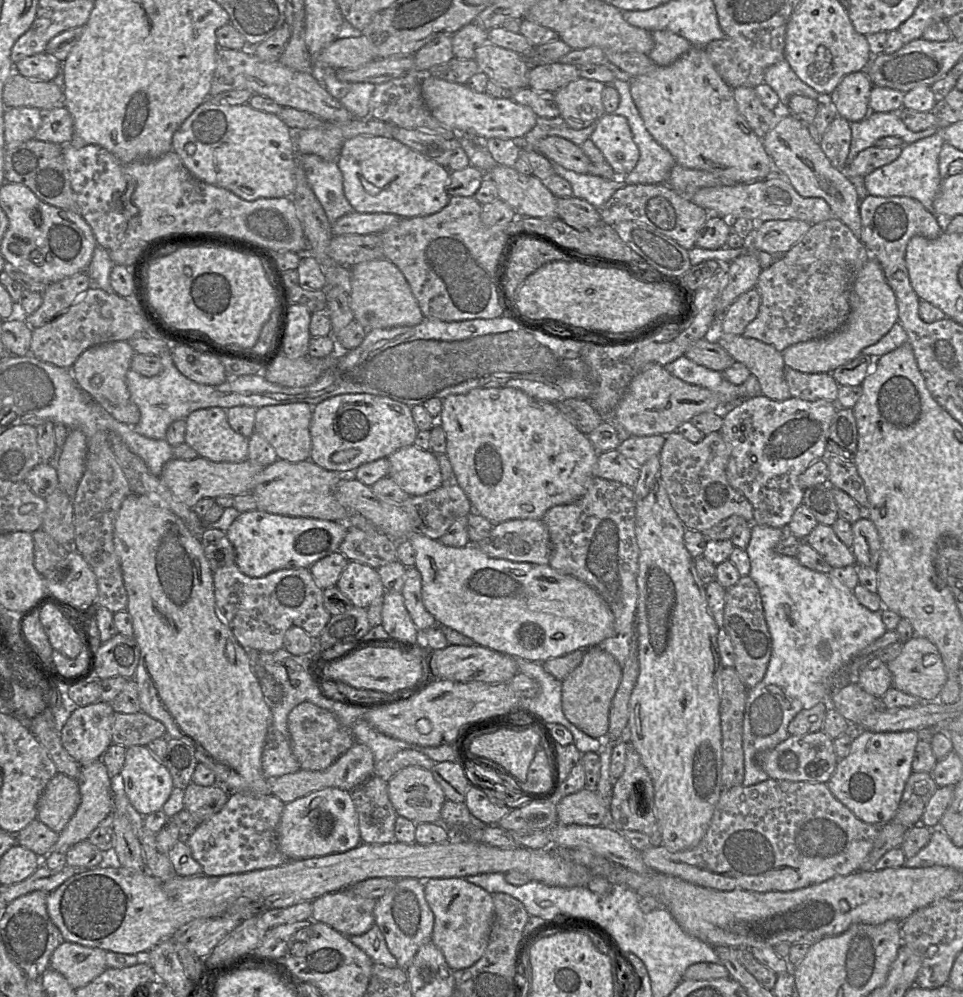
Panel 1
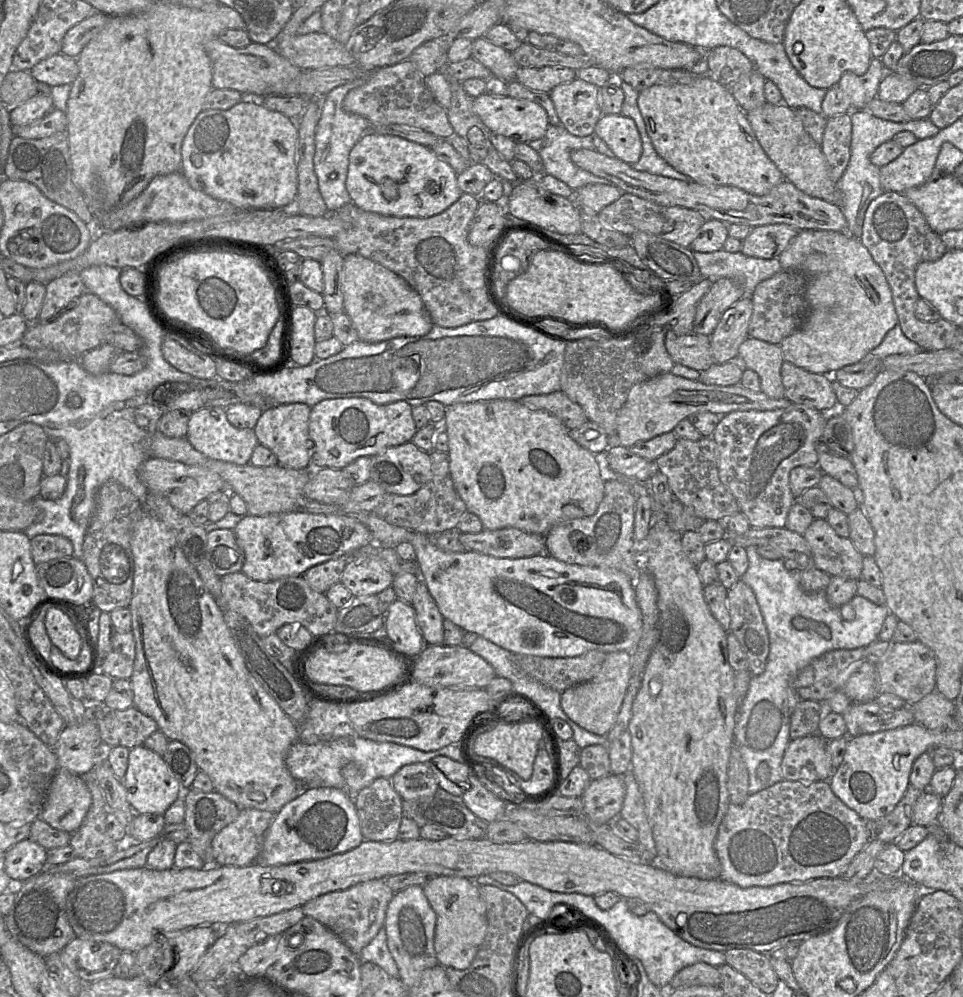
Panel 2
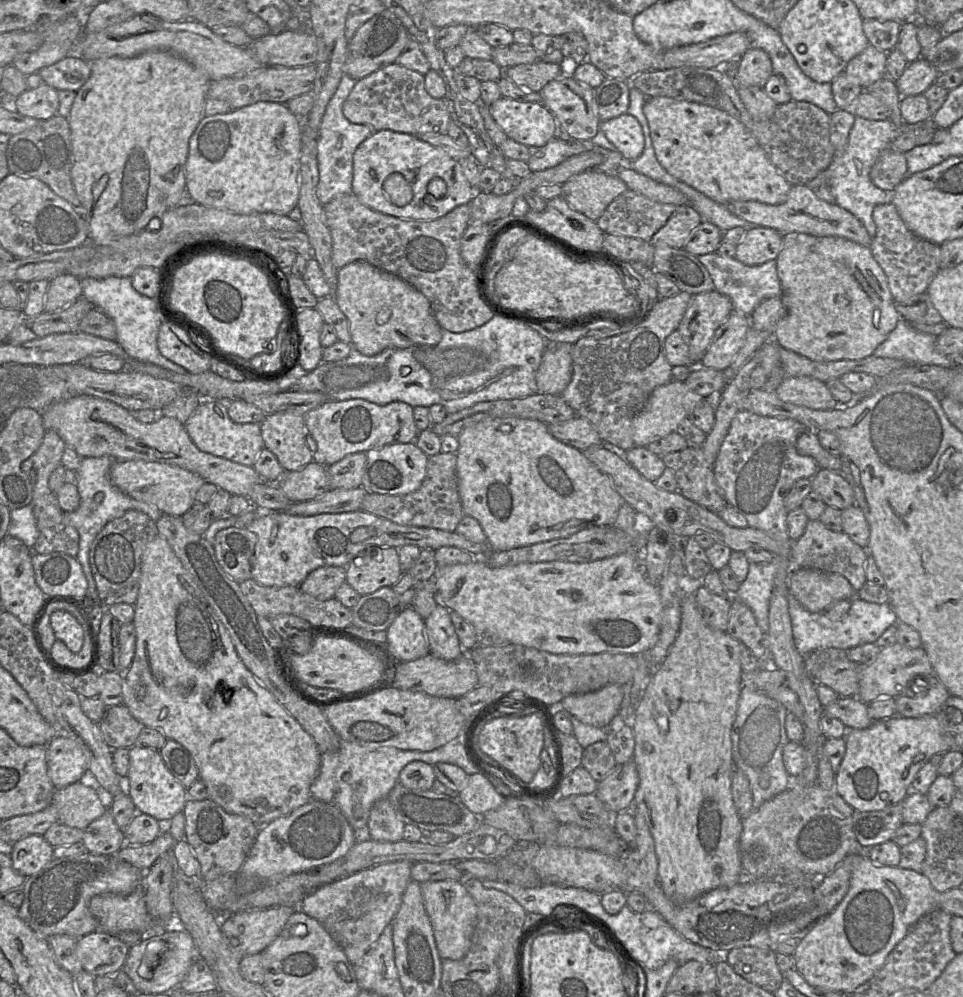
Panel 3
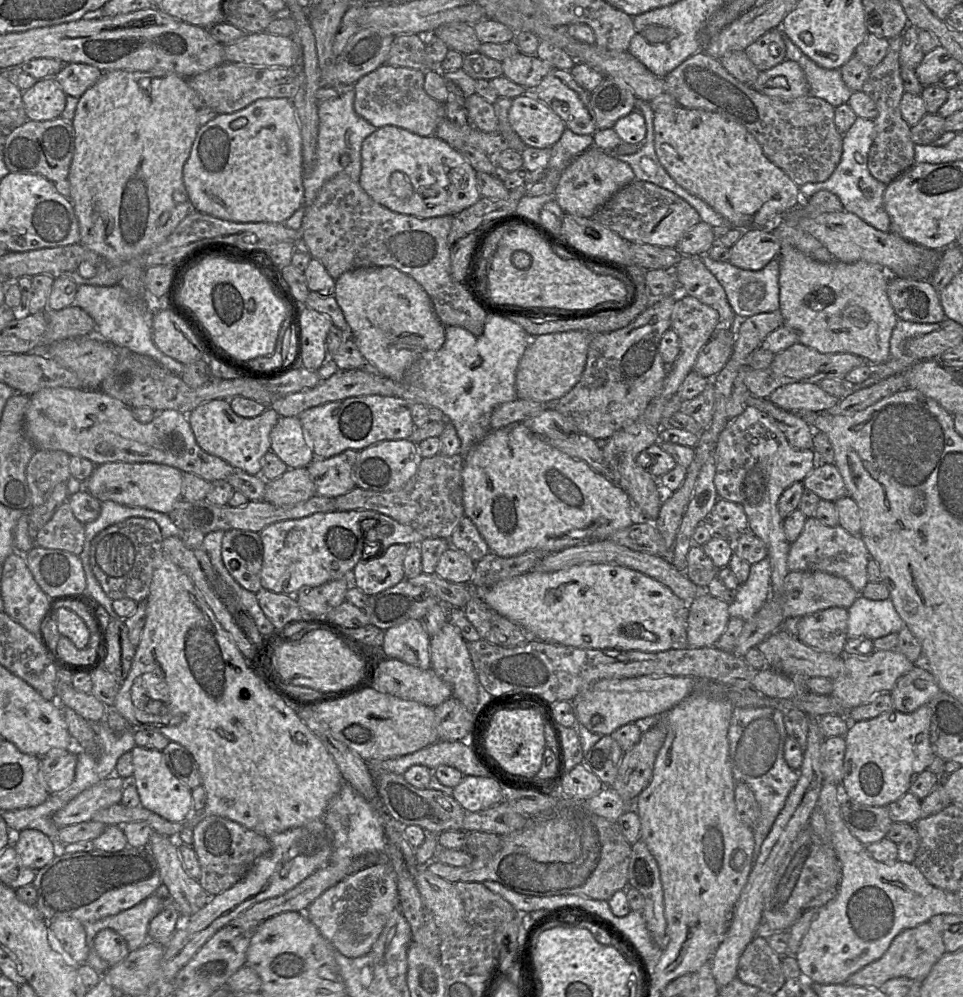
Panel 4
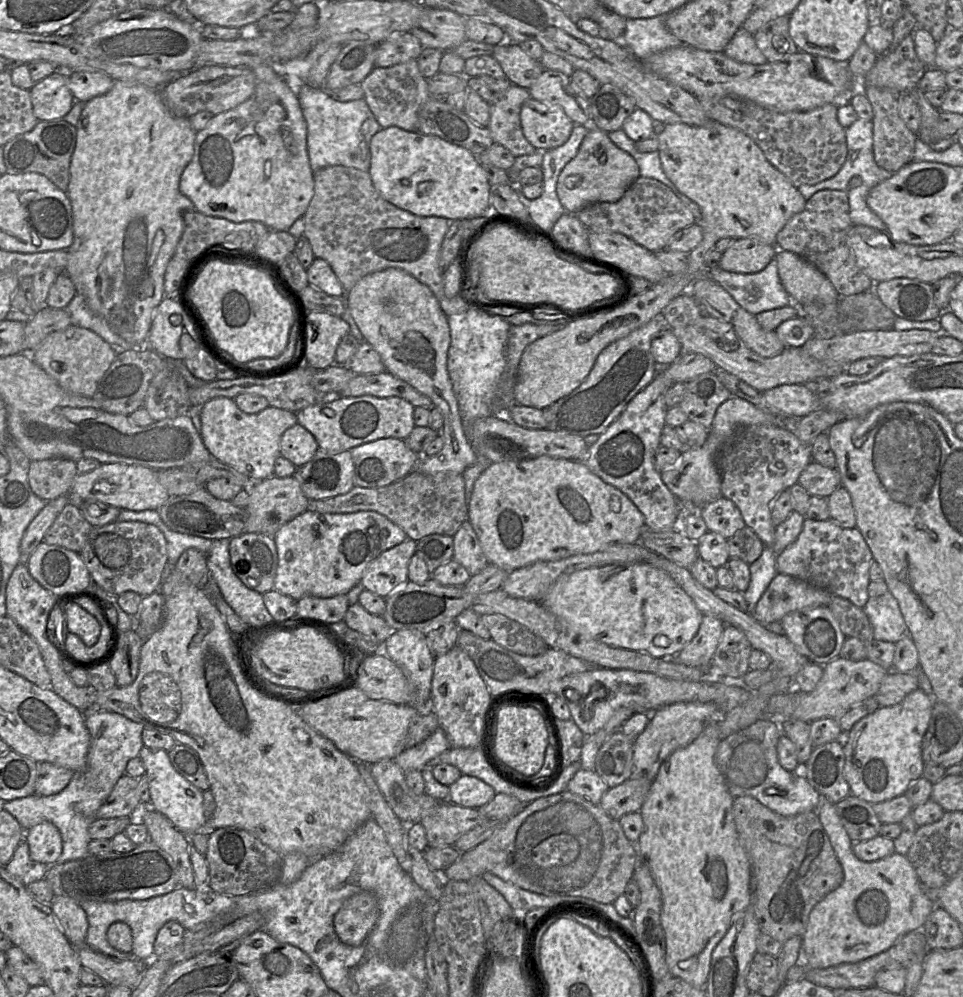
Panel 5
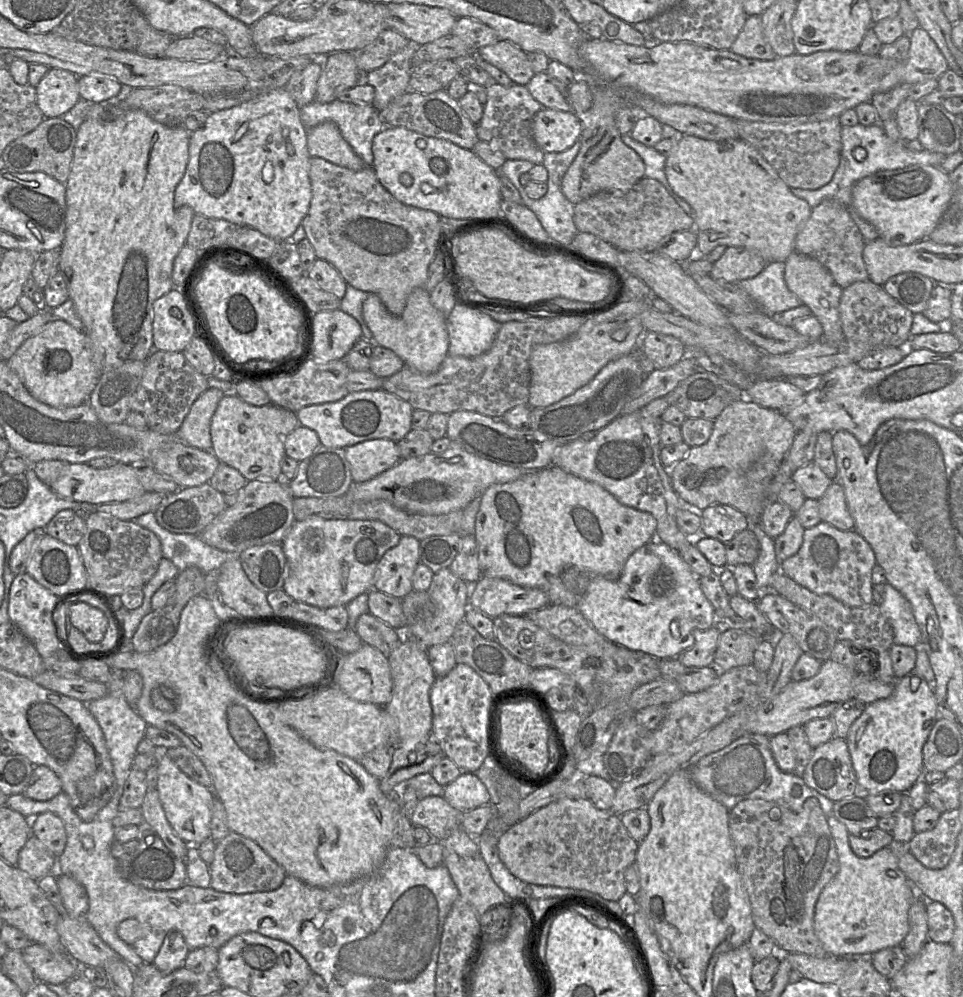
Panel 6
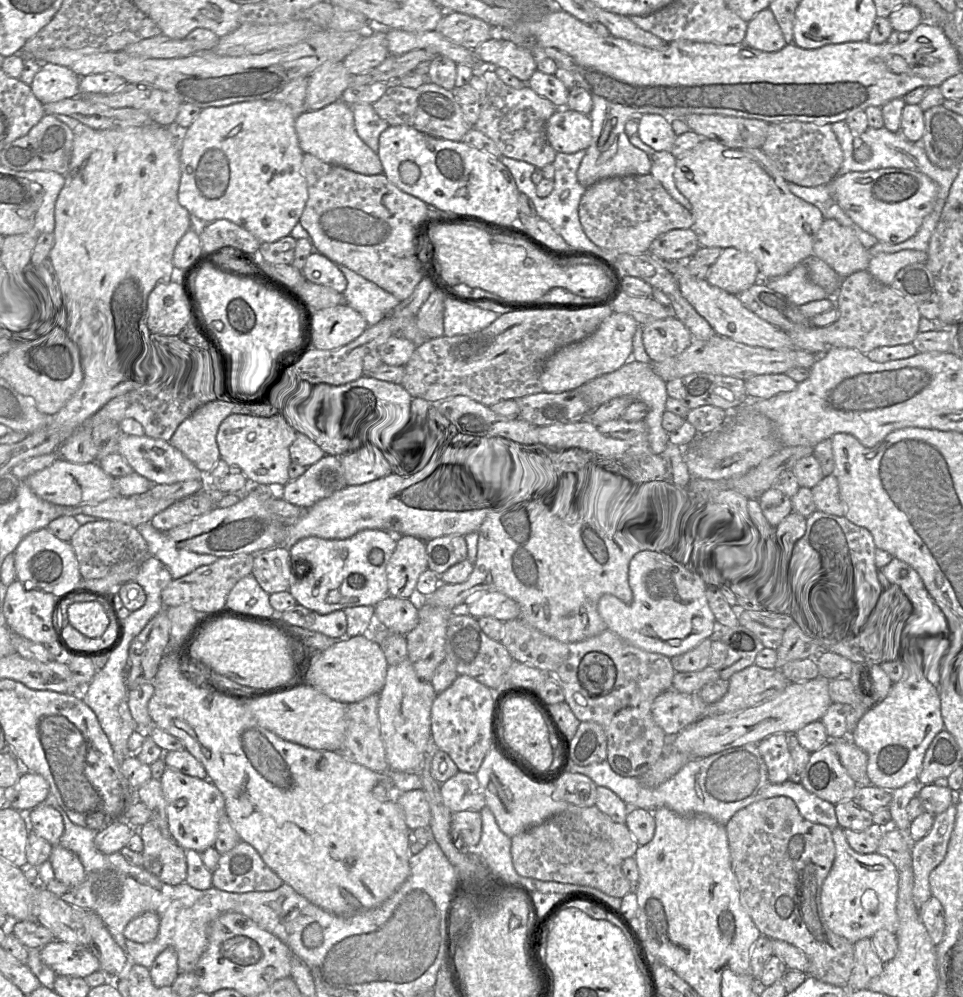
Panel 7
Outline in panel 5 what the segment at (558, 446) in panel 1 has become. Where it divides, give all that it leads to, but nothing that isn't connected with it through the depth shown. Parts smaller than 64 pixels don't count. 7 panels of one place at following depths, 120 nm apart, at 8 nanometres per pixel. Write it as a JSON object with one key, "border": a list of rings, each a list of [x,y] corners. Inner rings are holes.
{"border":[[[550,456],[490,463],[476,479],[467,507],[468,521],[488,564],[507,572],[539,561],[591,554],[614,543],[636,544],[645,530],[643,514],[620,490],[604,482],[581,461]]]}

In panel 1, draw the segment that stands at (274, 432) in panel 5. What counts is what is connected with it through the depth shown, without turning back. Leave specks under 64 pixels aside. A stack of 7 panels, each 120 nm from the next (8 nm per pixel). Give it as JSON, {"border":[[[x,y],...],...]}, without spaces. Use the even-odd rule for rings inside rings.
{"border":[[[221,407],[199,409],[185,419],[185,443],[202,458],[213,462],[248,460],[249,438],[235,432]]]}

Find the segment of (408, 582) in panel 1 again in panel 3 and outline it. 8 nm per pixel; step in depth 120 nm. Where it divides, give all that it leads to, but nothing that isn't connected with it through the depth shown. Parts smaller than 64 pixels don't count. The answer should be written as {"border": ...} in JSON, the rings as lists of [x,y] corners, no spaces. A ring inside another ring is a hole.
{"border":[[[437,604],[424,623],[431,654],[437,658],[452,661],[467,653],[460,645],[451,621],[450,610],[443,604]]]}

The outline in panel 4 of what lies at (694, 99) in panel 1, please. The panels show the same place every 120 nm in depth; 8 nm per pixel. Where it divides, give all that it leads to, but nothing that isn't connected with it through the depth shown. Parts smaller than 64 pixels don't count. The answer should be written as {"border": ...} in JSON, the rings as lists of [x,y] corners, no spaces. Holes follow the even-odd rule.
{"border":[[[656,105],[654,148],[666,172],[724,217],[731,227],[769,228],[801,201],[799,186],[763,153],[747,129],[720,114],[680,105]]]}

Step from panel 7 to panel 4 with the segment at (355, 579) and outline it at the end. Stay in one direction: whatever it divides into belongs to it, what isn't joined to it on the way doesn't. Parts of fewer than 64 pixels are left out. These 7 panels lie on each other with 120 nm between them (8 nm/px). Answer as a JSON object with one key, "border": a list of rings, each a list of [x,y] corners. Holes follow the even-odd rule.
{"border":[[[372,510],[315,513],[300,519],[276,522],[258,533],[263,545],[263,563],[260,571],[262,589],[293,597],[303,586],[320,586],[329,581],[344,578],[345,575],[352,573],[355,565],[362,559],[364,546],[362,522],[364,521],[371,524],[370,526],[387,524],[392,528],[391,534],[380,541],[381,551],[385,551],[395,544],[419,545],[425,539],[410,526],[402,525],[392,518]]]}

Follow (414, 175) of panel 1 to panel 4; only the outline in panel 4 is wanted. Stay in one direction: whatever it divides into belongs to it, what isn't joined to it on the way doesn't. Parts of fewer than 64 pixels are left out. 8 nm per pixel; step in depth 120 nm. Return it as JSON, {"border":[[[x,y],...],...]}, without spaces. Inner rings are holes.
{"border":[[[393,125],[378,128],[362,144],[361,167],[359,185],[376,203],[393,212],[411,215],[419,219],[455,216],[481,198],[477,186],[477,171],[458,150],[435,135],[423,137]],[[395,172],[408,177],[413,191],[409,198],[399,198],[393,193],[390,180]]]}

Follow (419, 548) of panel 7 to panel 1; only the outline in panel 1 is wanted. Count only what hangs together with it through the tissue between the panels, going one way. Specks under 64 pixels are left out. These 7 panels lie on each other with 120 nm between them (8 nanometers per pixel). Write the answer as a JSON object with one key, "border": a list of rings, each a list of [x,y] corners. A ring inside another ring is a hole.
{"border":[[[349,561],[336,587],[358,608],[368,608],[386,593],[377,569],[356,561]]]}

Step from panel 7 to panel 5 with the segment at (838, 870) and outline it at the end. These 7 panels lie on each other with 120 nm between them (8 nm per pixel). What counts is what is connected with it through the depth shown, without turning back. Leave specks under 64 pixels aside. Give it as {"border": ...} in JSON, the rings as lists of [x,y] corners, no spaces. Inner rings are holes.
{"border":[[[821,795],[813,811],[819,815],[843,868],[843,881],[809,915],[801,937],[801,966],[824,969],[856,963],[888,950],[905,934],[921,930],[937,905],[921,885],[908,857],[894,852],[877,861],[862,861],[853,852],[854,842],[841,823],[835,804]]]}

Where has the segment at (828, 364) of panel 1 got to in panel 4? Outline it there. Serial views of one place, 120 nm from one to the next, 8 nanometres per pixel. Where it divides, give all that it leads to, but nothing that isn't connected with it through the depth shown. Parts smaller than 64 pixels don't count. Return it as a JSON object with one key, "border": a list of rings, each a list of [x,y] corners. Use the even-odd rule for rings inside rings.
{"border":[[[782,245],[779,259],[779,311],[781,312],[784,323],[783,325],[791,328],[798,336],[798,343],[807,347],[813,348],[820,353],[849,353],[861,357],[865,362],[872,366],[880,365],[889,359],[890,353],[890,338],[892,331],[897,323],[898,317],[891,305],[887,294],[887,286],[889,283],[889,274],[885,268],[878,264],[873,264],[865,261],[858,261],[855,263],[844,263],[841,261],[834,261],[830,263],[822,263],[813,260],[806,256],[801,251],[797,250],[791,245]]]}

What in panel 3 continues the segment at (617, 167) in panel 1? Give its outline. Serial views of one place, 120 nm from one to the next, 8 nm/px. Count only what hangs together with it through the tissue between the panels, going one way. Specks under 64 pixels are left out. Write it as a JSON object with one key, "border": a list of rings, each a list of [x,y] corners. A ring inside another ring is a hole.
{"border":[[[623,114],[600,122],[600,130],[626,161],[636,160],[644,150],[644,135],[639,121]]]}

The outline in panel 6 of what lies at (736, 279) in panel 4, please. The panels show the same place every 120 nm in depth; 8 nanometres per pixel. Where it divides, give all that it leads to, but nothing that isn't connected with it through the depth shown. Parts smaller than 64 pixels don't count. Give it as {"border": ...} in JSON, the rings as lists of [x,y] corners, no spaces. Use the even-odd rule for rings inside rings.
{"border":[[[770,262],[757,276],[737,283],[758,304],[760,312],[769,316],[803,305],[788,289],[784,268],[784,262]]]}

